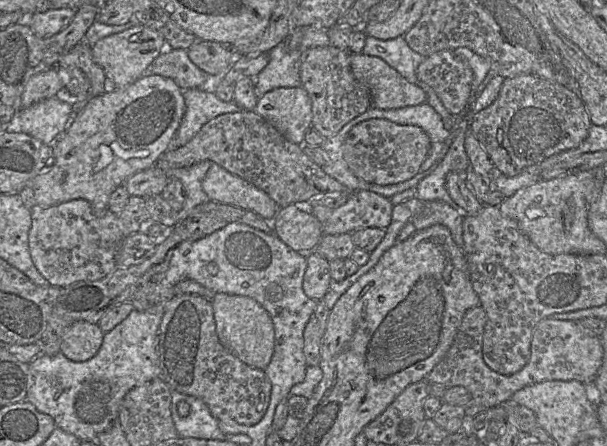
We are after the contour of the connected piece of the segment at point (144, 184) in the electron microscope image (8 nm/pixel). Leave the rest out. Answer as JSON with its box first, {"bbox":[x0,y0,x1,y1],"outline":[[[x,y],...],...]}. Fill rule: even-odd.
{"bbox":[124,165,170,197],"outline":[[[156,165],[135,173],[124,182],[130,196],[149,197],[160,195],[167,186],[170,177]]]}

